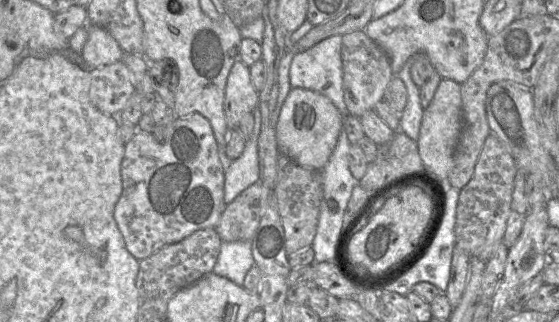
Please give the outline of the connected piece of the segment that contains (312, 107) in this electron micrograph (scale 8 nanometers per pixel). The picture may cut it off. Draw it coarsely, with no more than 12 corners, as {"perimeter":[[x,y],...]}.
{"perimeter":[[292,88],[276,124],[281,154],[322,170],[342,115],[325,95]]}

